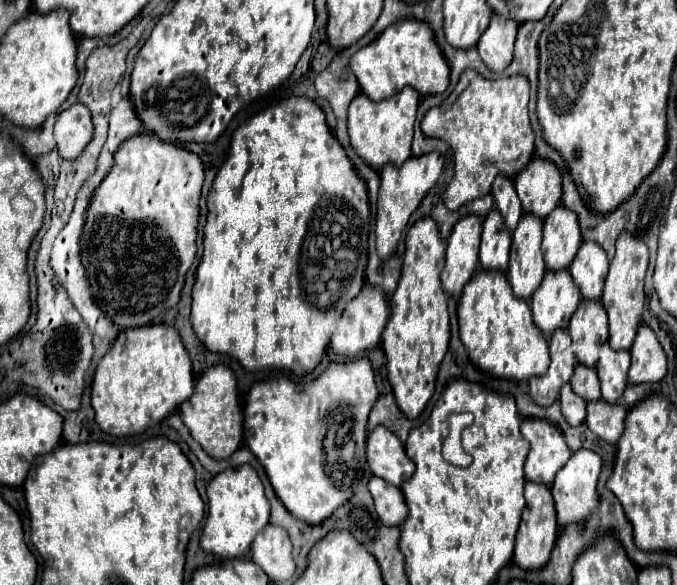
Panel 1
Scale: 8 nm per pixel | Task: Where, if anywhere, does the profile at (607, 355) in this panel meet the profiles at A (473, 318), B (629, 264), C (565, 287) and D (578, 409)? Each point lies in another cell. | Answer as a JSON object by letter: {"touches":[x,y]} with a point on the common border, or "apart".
{"A":"apart","B":{"touches":[616,349]},"C":"apart","D":"apart"}

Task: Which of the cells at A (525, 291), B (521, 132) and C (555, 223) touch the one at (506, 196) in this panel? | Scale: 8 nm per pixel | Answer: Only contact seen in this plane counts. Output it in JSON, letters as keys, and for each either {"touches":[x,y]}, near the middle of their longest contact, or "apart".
{"A":{"touches":[518,222]},"B":{"touches":[495,177]},"C":"apart"}

